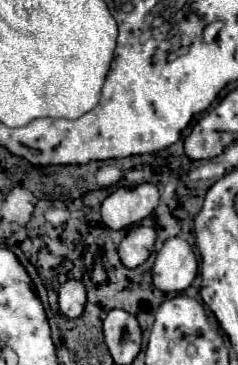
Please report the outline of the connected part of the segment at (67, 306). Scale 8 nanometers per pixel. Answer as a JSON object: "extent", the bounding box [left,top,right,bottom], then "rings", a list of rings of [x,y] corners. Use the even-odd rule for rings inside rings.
{"extent":[59,279,87,319],"rings":[[[69,279],[61,285],[61,289],[59,289],[59,307],[69,319],[79,317],[83,313],[85,301],[87,301],[87,293],[85,293],[85,287],[83,287],[81,281]]]}

